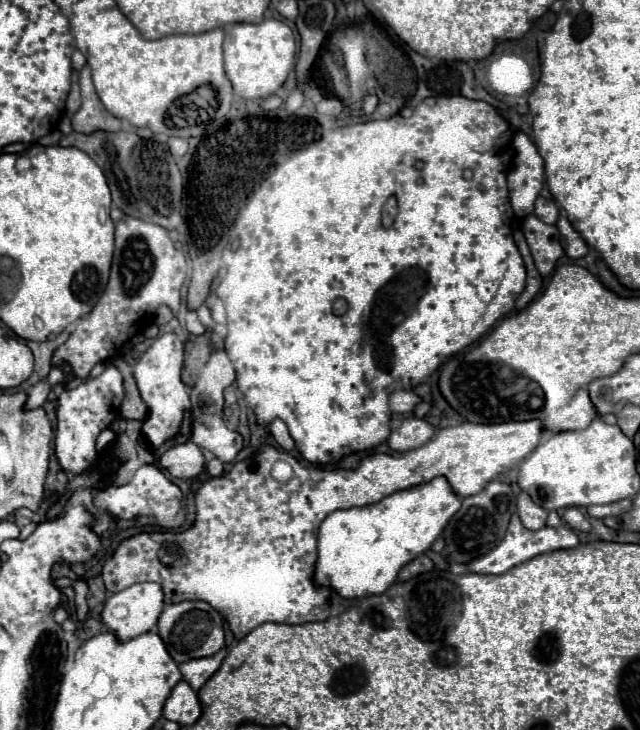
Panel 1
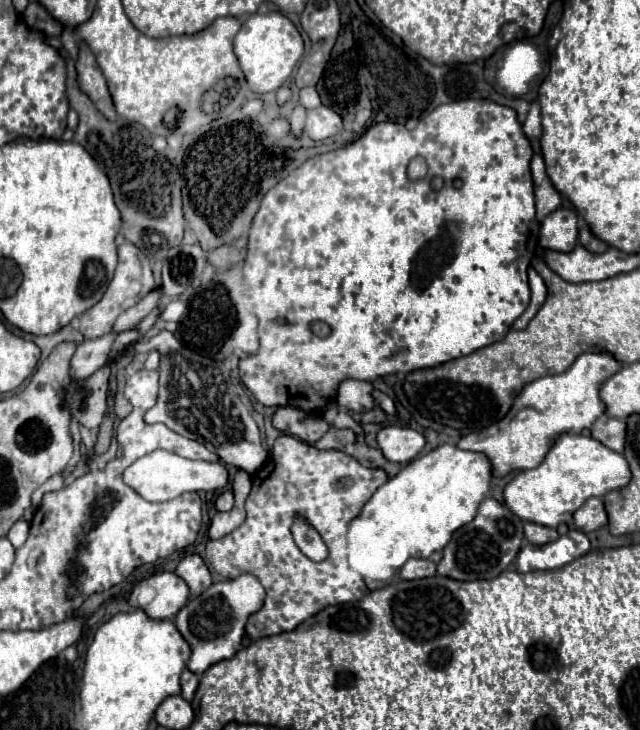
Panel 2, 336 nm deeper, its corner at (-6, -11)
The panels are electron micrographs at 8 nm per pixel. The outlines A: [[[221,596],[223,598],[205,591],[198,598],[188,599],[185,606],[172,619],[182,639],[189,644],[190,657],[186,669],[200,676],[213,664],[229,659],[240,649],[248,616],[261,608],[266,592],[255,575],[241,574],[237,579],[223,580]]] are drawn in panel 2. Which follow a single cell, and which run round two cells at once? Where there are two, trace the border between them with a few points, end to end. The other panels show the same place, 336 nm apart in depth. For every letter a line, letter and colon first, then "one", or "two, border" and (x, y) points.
A: one

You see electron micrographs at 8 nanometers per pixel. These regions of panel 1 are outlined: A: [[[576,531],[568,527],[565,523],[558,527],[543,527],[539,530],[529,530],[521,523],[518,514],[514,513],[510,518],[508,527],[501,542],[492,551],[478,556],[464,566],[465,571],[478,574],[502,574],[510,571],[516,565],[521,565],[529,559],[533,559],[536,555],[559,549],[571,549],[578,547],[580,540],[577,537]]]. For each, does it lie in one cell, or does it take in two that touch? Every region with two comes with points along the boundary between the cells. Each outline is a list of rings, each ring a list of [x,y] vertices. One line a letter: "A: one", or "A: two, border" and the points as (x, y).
A: one

